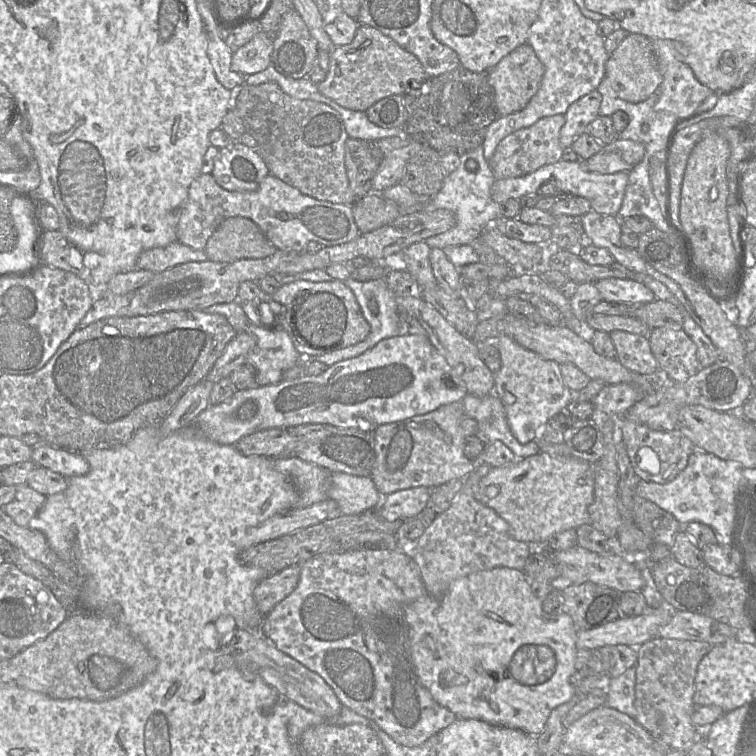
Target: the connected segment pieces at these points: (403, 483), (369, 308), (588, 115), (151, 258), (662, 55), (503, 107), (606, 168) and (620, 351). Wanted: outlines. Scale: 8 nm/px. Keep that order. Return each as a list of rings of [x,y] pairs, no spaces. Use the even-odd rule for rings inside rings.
[[[461,402],[446,404],[436,410],[387,423],[374,431],[375,461],[370,477],[381,496],[396,491],[427,487],[433,489],[453,480],[464,480],[477,464],[464,454],[464,439],[459,423],[465,417]]]
[[[349,278],[343,281],[345,285],[354,293],[362,314],[370,325],[369,335],[361,342],[346,348],[331,351],[329,353],[309,356],[313,361],[319,361],[327,366],[331,366],[342,360],[357,357],[365,351],[373,348],[383,339],[404,335],[407,332],[407,315],[402,312],[396,303],[396,295],[387,287],[386,279],[380,278],[371,281],[357,281]]]
[[[594,90],[569,106],[560,131],[562,148],[571,147],[579,136],[587,132],[588,125],[599,116],[601,102],[601,94]]]
[[[180,241],[164,247],[156,247],[143,251],[137,260],[137,268],[159,273],[187,262],[208,260],[204,250],[193,249]]]
[[[651,39],[662,73],[662,83],[658,89],[659,98],[654,106],[658,112],[669,112],[677,116],[678,121],[687,119],[697,113],[699,106],[714,92],[701,84],[693,70],[685,64],[687,48],[679,41],[668,39]]]
[[[525,43],[504,57],[493,69],[488,71],[488,81],[495,91],[495,102],[500,116],[521,111],[537,93],[545,67],[534,49]]]
[[[617,138],[587,160],[581,160],[588,171],[599,174],[629,172],[645,155],[645,146],[640,142]]]
[[[613,330],[609,335],[616,348],[616,358],[624,367],[640,374],[659,374],[647,335],[623,330]]]

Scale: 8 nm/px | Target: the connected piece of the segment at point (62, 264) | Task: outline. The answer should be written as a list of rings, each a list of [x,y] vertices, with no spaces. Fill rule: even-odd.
[[[59,230],[45,231],[38,246],[44,265],[80,275],[84,252],[74,246]]]

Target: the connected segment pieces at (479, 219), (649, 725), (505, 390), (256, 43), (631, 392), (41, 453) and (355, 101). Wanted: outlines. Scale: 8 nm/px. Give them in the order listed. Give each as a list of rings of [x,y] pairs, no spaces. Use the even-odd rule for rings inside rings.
[[[483,146],[461,155],[458,168],[445,176],[441,190],[430,200],[431,209],[446,209],[453,212],[457,223],[450,230],[424,240],[427,245],[430,248],[444,249],[449,246],[472,244],[485,228],[491,226],[499,217],[499,203],[491,196],[491,188],[495,180],[489,162],[484,157]],[[470,159],[478,164],[478,170],[475,173],[466,169],[466,162]]]
[[[655,637],[637,649],[638,660],[636,663],[635,684],[635,720],[646,729],[655,739],[661,740],[671,749],[688,752],[700,739],[707,741],[710,726],[696,727],[692,716],[696,710],[693,701],[695,693],[695,677],[697,667],[702,658],[712,649],[712,645],[702,641],[689,641]]]
[[[507,335],[499,336],[493,343],[501,355],[501,367],[494,374],[494,393],[504,406],[510,430],[521,444],[537,440],[545,423],[554,415],[566,411],[572,401],[572,391],[564,382],[560,364],[542,358]]]
[[[259,31],[232,54],[231,69],[244,76],[265,70],[271,65],[274,36]]]
[[[608,384],[600,390],[592,404],[596,411],[604,415],[624,417],[626,412],[644,397],[644,392],[630,384]]]
[[[50,445],[32,447],[31,460],[38,466],[48,468],[67,478],[88,473],[90,466],[79,451],[57,448]]]
[[[358,26],[350,44],[330,52],[326,78],[318,84],[320,93],[340,106],[366,112],[379,100],[392,95],[404,96],[411,87],[420,87],[428,78],[420,61],[390,37],[370,26]]]

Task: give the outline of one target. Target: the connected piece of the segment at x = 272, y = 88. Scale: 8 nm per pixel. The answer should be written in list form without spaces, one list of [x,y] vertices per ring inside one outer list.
[[[275,82],[256,85],[252,93],[256,95],[256,106],[248,119],[250,129],[246,131],[257,141],[256,150],[270,174],[317,200],[353,205],[356,198],[350,188],[345,167],[345,143],[349,137],[339,113],[324,103],[293,98]]]

